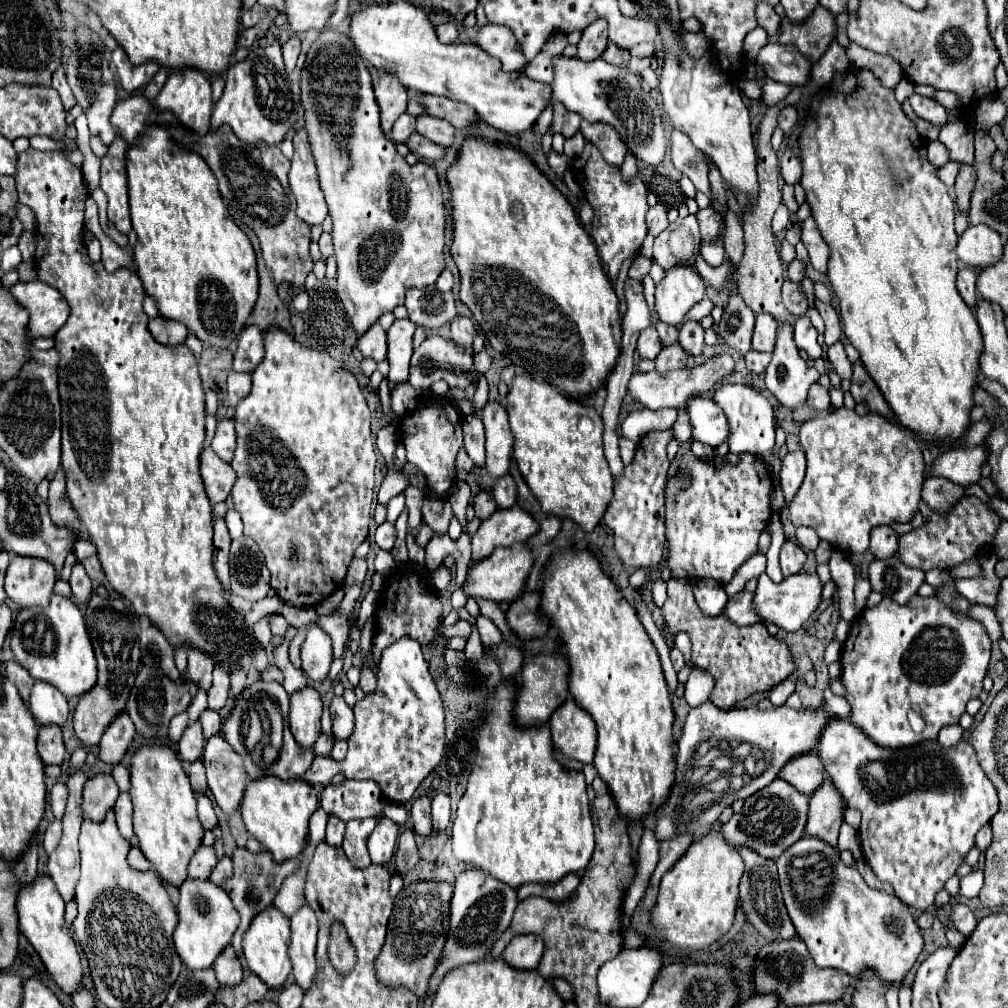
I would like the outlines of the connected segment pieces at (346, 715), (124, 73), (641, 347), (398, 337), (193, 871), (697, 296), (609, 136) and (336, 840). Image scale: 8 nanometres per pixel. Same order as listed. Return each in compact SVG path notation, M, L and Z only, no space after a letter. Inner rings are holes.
M335 696L331 700L331 720L333 720L333 734L335 738L349 738L351 730L353 730L353 714L351 708L345 704L345 700L341 696Z
M119 46L117 50L113 50L111 62L113 62L115 68L117 68L121 86L123 86L125 90L129 90L129 92L147 86L147 84L151 82L151 78L155 76L155 72L159 70L159 64L157 64L157 62L145 62L145 64L141 64L141 66L133 66L121 46Z
M651 326L647 328L641 336L639 336L639 342L637 342L637 352L641 358L647 358L647 360L655 360L655 356L661 352L661 342L659 342L659 336L657 336L657 330Z
M409 318L403 320L395 320L391 324L391 328L387 330L387 360L389 360L389 380L391 382L405 382L407 374L409 374L409 360L413 354L413 332L415 332L415 324Z
M205 846L197 848L197 854L189 860L189 866L187 866L189 876L191 876L191 878L207 880L211 868L215 866L215 862L217 862L217 856L215 856L213 848L205 848Z
M679 266L675 270L665 272L665 278L657 284L655 298L657 298L657 312L659 312L661 322L679 326L681 320L683 320L683 316L689 312L689 308L695 306L697 302L701 302L705 298L705 282L697 274L695 268L691 268L691 266Z
M581 122L581 132L587 140L595 142L595 146L599 146L603 158L613 164L613 166L621 166L625 154L627 154L627 146L625 142L619 138L619 132L615 132L613 126L603 124L603 122Z
M331 814L331 816L329 816L329 822L327 822L327 838L325 838L325 840L327 840L331 846L341 846L343 832L345 832L345 822Z

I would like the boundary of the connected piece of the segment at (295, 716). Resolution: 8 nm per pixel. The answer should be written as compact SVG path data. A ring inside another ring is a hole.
M305 686L291 694L289 726L301 748L313 748L315 738L321 732L321 710L323 702L313 686Z

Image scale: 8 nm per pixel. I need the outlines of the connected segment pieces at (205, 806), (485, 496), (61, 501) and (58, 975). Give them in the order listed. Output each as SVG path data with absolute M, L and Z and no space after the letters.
M197 794L197 812L199 812L199 822L203 824L205 830L215 828L217 816L215 816L215 810L213 810L213 802L209 800L207 794Z
M481 490L477 496L475 496L475 500L473 500L473 510L475 510L475 516L477 518L487 518L487 516L491 516L495 510L497 510L497 506L495 506L495 500L491 498L491 492L489 490Z
M61 470L51 480L47 502L49 502L51 520L55 520L57 526L71 526L75 532L75 538L79 538L79 518L65 494L65 478L63 478Z
M45 874L35 876L35 880L29 882L27 886L23 886L17 894L17 916L19 916L21 934L33 944L33 948L41 956L47 972L61 986L61 990L71 994L81 984L83 970L81 970L81 958L79 958L77 944L75 944L71 932L65 928L63 914L65 914L65 902L63 902L61 894L57 892L51 876L45 876Z

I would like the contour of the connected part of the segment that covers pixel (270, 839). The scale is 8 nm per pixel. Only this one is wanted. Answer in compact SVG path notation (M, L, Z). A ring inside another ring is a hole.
M259 776L247 784L239 812L245 828L275 856L277 862L297 856L307 838L309 816L317 808L317 792L305 780L281 780L277 776Z

